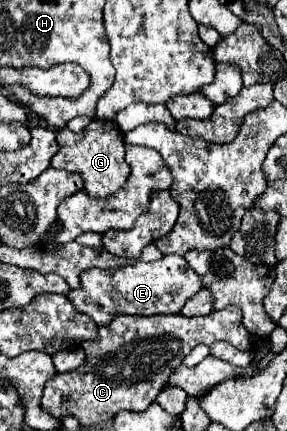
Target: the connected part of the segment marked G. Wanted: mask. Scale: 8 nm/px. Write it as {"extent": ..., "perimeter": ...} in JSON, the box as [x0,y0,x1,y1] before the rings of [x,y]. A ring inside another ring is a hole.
{"extent":[51,119,129,199],"perimeter":[[[93,119],[91,125],[85,127],[83,133],[59,129],[57,131],[57,143],[59,143],[59,151],[51,159],[51,167],[65,169],[71,173],[79,173],[83,177],[85,191],[91,197],[107,199],[109,195],[115,195],[115,191],[119,191],[125,185],[125,181],[129,177],[129,165],[125,163],[123,133],[115,121]]]}

